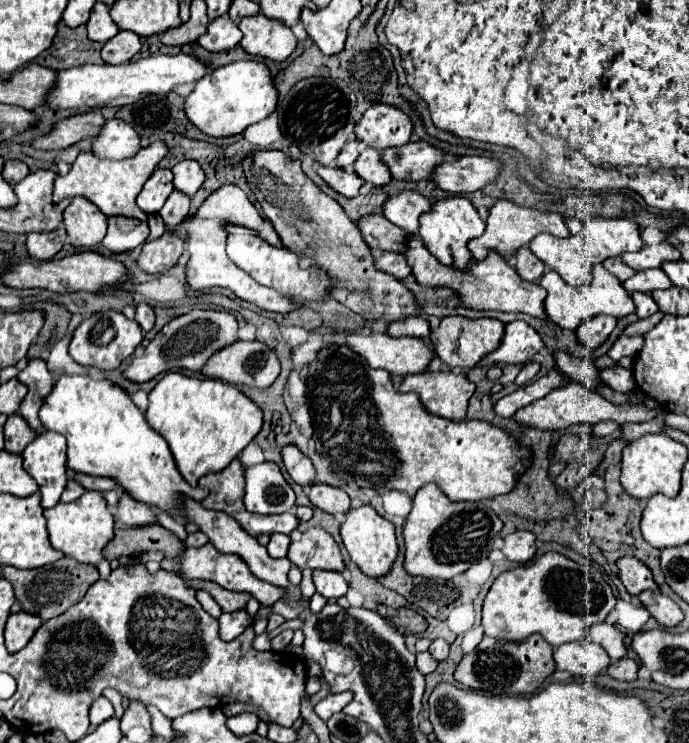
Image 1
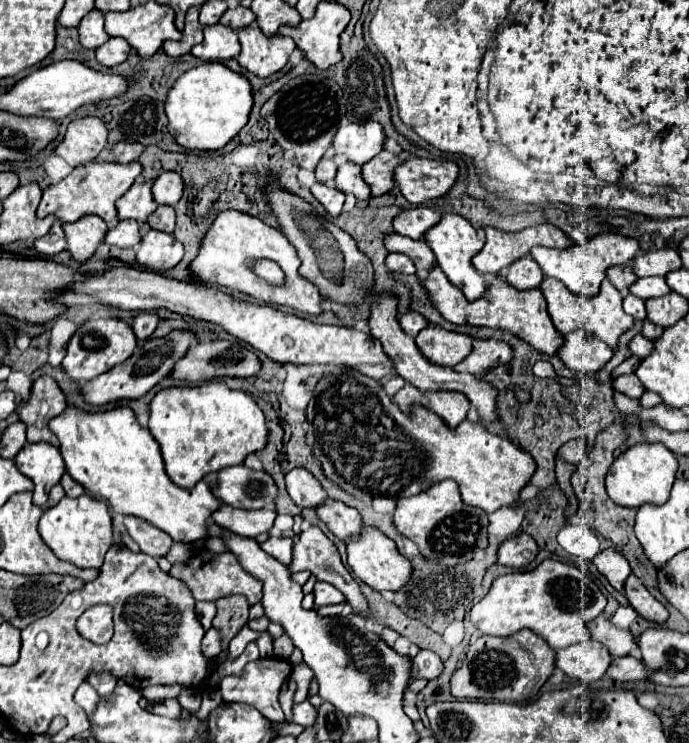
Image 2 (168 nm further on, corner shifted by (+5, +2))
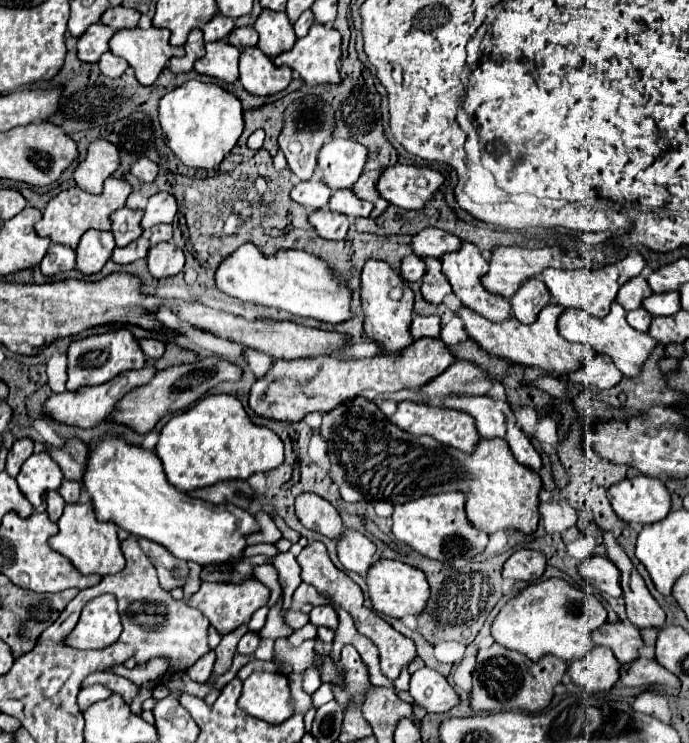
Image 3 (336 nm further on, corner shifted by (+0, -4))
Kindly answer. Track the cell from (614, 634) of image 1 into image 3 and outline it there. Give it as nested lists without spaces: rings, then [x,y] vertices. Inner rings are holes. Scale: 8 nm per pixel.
[[[624,622],[602,624],[592,634],[592,644],[594,646],[608,646],[620,664],[636,660],[638,650],[644,646],[644,642],[640,638],[640,630],[634,628],[632,624],[624,624]]]

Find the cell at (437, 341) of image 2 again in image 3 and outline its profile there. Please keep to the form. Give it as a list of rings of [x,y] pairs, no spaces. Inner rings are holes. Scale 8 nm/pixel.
[[[414,340],[400,354],[380,354],[374,358],[346,360],[334,356],[312,356],[296,360],[274,360],[264,378],[256,380],[250,390],[248,404],[256,416],[278,422],[300,422],[310,412],[326,414],[338,404],[346,404],[360,396],[360,390],[398,392],[404,388],[418,390],[432,378],[444,372],[454,362],[454,356],[442,340]]]

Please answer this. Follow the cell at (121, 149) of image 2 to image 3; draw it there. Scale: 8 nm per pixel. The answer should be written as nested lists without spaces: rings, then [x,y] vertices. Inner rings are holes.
[[[140,158],[132,170],[130,170],[136,178],[140,178],[142,182],[154,182],[156,176],[158,176],[158,166],[152,162],[152,160],[146,160],[146,158]]]

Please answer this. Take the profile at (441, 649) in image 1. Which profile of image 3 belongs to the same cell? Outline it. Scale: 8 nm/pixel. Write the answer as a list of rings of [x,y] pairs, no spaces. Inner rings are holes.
[[[426,666],[412,674],[410,696],[414,698],[414,704],[424,708],[428,714],[444,714],[460,702],[448,680]]]

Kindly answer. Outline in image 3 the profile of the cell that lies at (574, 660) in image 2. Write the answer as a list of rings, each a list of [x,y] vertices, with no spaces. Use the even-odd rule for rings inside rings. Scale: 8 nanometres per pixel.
[[[594,646],[584,658],[574,660],[568,666],[568,676],[586,690],[604,692],[618,682],[620,662],[614,658],[610,648]]]

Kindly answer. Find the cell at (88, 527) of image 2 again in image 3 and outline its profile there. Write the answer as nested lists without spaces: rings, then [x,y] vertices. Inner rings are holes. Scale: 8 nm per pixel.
[[[90,500],[66,504],[64,514],[58,520],[60,534],[50,538],[50,546],[66,556],[76,570],[82,574],[116,574],[124,568],[124,556],[120,550],[120,540],[116,536],[116,526],[112,522],[100,522],[94,516],[94,508],[90,508]]]

